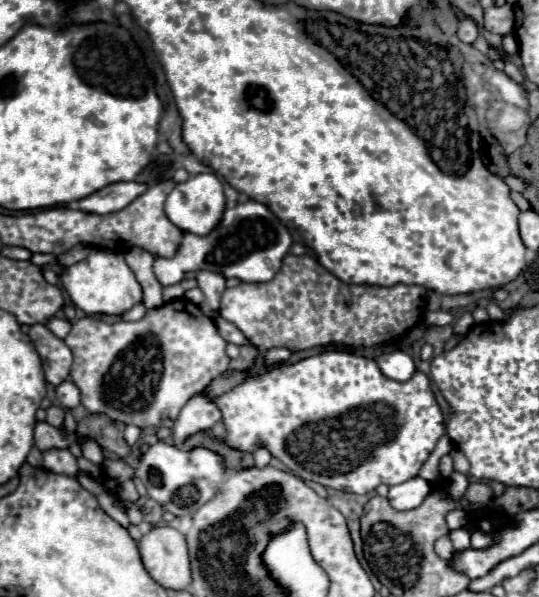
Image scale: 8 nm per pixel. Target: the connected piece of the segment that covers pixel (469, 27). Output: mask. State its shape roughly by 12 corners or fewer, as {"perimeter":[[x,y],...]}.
{"perimeter":[[470,18],[460,20],[458,38],[474,44],[478,28]]}

